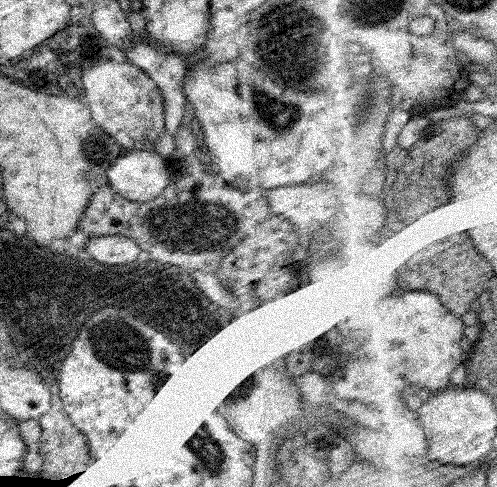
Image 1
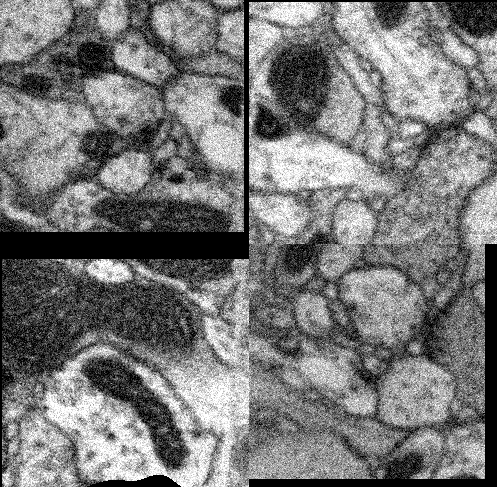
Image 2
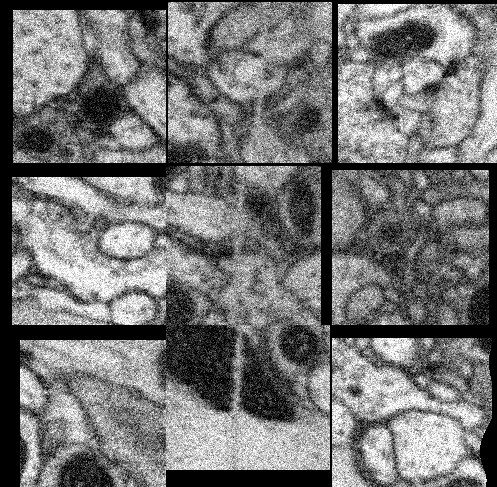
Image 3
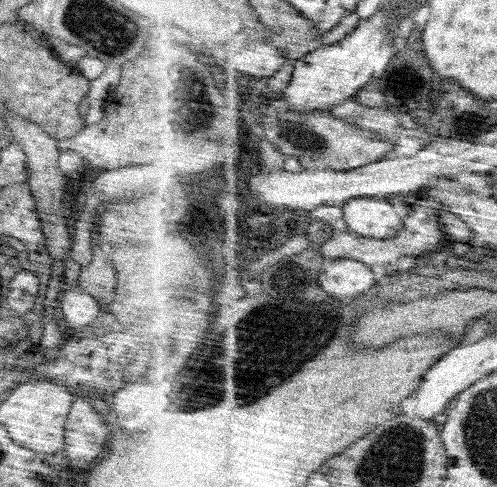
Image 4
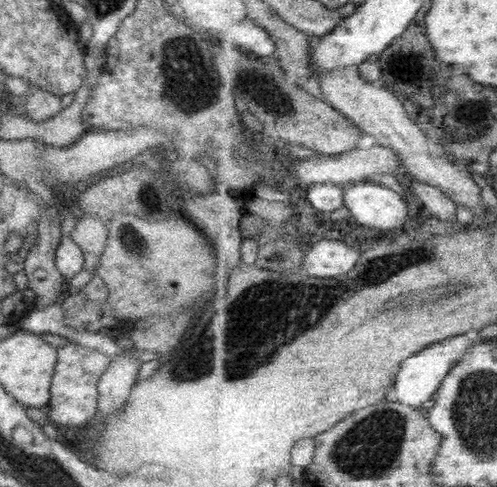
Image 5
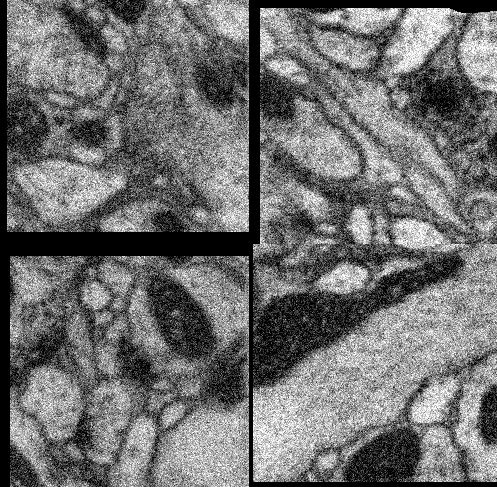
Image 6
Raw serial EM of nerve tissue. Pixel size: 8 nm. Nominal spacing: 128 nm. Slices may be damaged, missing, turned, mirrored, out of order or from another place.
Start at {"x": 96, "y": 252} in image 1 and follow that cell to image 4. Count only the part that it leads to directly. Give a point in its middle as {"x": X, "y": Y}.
{"x": 343, "y": 278}

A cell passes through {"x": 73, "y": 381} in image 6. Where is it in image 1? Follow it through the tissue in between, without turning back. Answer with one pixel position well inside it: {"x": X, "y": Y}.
{"x": 460, "y": 426}

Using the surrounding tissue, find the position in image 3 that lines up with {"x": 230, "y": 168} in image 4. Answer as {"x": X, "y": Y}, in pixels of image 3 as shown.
{"x": 241, "y": 193}

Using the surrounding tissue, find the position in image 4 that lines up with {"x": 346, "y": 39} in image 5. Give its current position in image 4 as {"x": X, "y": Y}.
{"x": 348, "y": 54}

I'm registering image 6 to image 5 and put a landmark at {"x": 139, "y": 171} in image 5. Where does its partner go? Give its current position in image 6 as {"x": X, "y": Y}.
{"x": 163, "y": 185}

